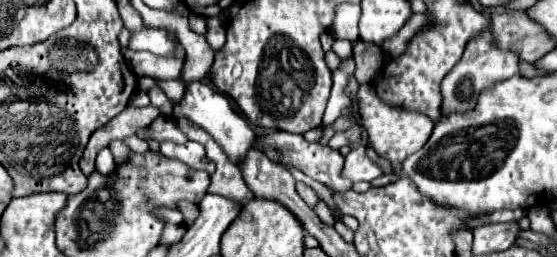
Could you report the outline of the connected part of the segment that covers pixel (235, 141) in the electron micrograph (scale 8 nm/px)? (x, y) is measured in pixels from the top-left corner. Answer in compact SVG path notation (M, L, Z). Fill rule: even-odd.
M190 82L188 84L188 90L184 94L184 98L180 100L178 106L174 106L174 116L180 118L180 116L186 116L190 122L194 122L196 126L200 126L202 130L206 130L214 142L218 146L222 146L224 154L230 158L232 164L240 166L242 160L246 158L246 152L252 148L252 142L256 138L254 130L250 128L250 124L232 108L230 100L220 94L216 88L210 88L210 86L204 86L202 82Z

